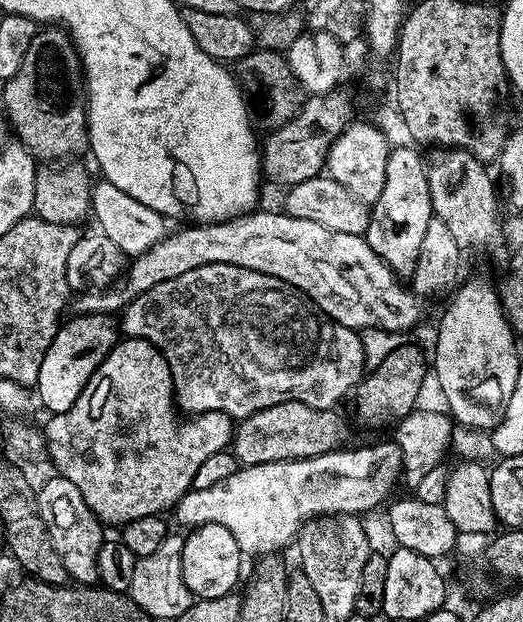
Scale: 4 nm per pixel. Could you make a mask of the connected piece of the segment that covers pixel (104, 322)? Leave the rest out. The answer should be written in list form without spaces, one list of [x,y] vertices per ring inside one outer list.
[[[77,313],[73,317],[69,317],[61,325],[50,348],[46,348],[46,360],[42,360],[42,368],[38,372],[38,380],[34,387],[38,402],[40,398],[49,415],[61,414],[72,407],[74,400],[78,400],[78,396],[86,388],[90,376],[94,376],[102,360],[106,360],[106,356],[118,341],[117,323],[115,326],[109,315]]]

